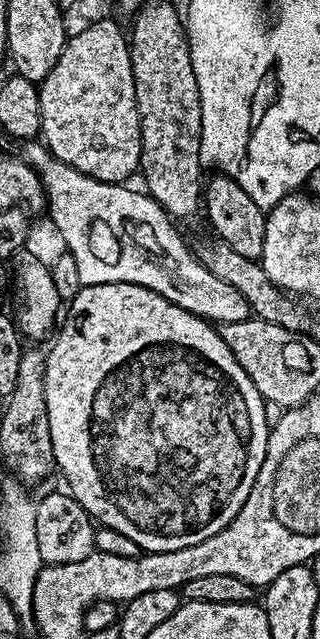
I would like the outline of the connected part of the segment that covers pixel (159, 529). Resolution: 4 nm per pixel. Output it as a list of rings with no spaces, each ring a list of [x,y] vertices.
[[[85,284],[77,287],[72,305],[67,305],[68,321],[59,325],[52,349],[44,357],[44,393],[46,394],[46,418],[50,422],[50,442],[54,446],[55,467],[64,475],[67,491],[103,527],[126,534],[144,552],[182,550],[186,546],[198,546],[206,538],[214,538],[242,510],[242,502],[250,498],[254,478],[262,470],[262,458],[266,458],[270,422],[266,418],[266,401],[258,394],[254,382],[238,366],[230,346],[222,342],[219,331],[201,316],[174,306],[166,298],[154,294],[154,290],[137,284]]]

